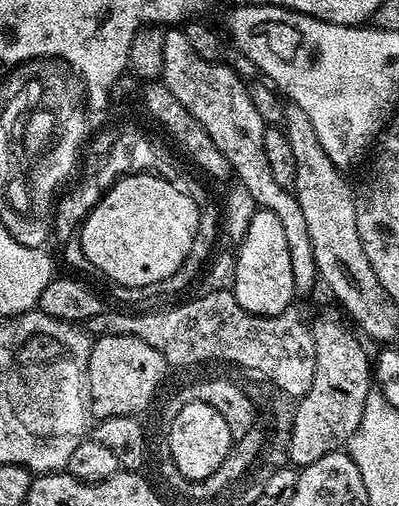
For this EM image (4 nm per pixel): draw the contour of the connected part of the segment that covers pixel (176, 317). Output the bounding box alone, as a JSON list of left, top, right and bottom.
[87,290,315,397]

